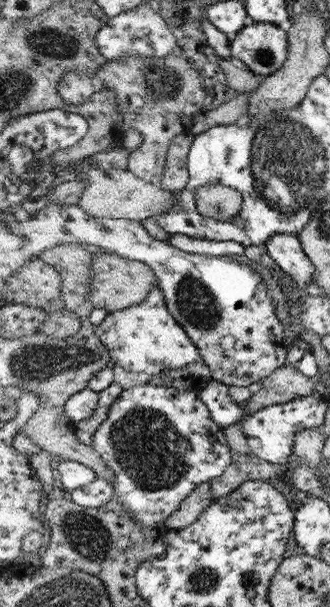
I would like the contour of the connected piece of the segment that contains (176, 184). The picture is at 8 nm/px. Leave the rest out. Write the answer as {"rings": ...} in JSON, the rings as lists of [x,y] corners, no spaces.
{"rings":[[[189,131],[174,139],[167,163],[168,172],[162,186],[174,191],[186,189],[187,184],[191,182],[189,155],[196,139],[197,135]]]}

